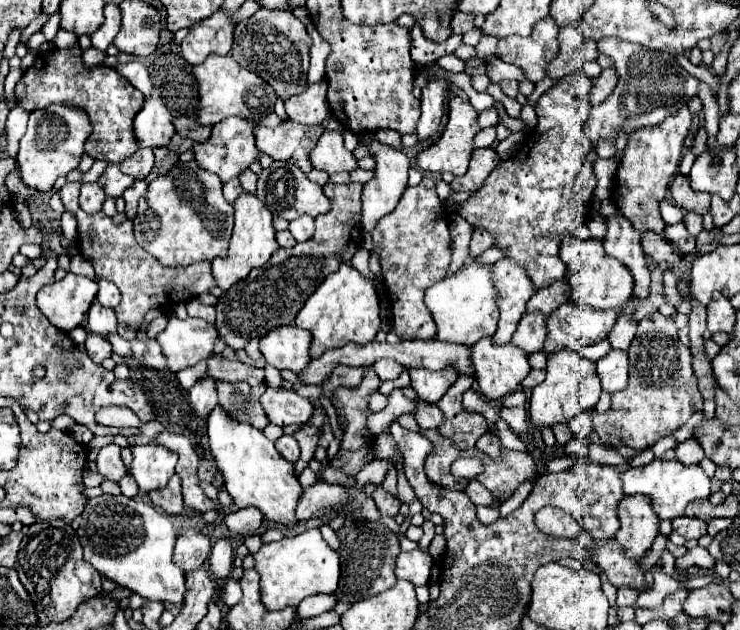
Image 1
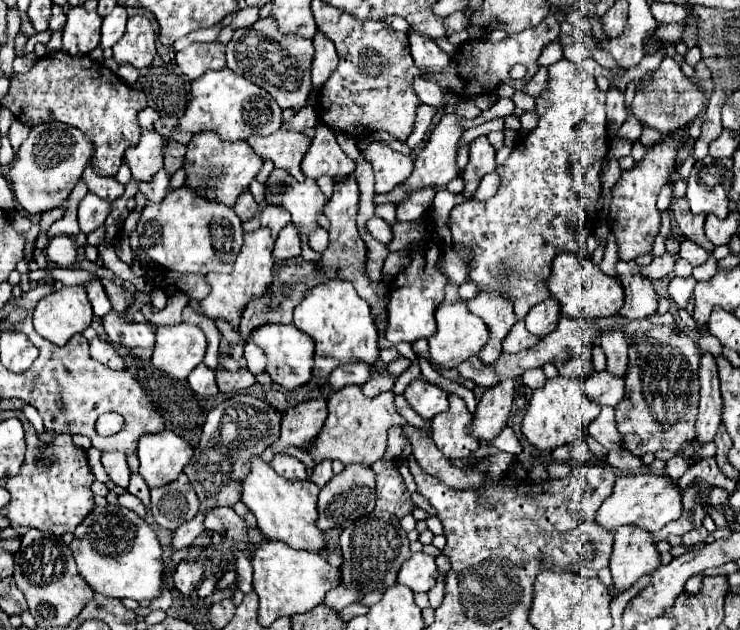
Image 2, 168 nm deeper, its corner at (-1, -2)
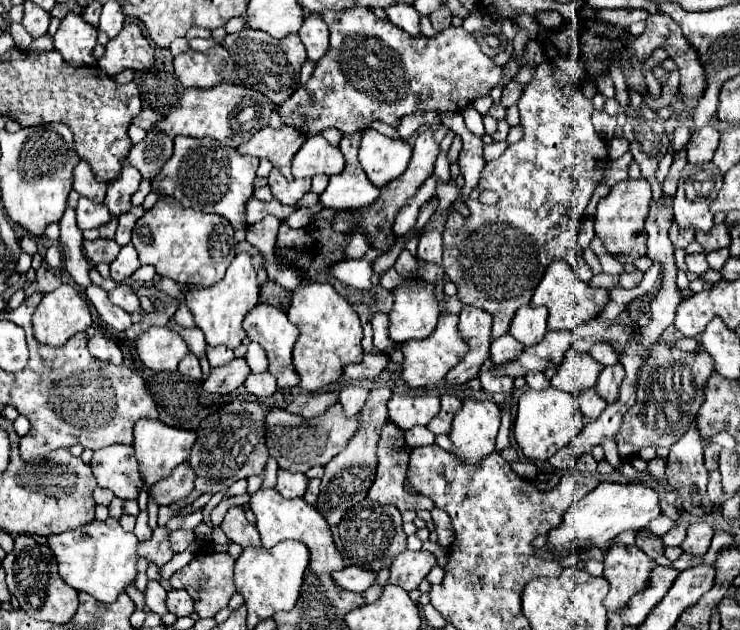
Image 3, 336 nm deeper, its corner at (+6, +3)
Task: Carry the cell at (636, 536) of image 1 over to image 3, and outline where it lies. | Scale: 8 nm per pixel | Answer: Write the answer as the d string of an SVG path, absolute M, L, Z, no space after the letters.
M611 544L603 556L603 564L603 576L611 584L609 594L603 600L609 612L623 608L635 592L643 590L651 570L655 568L655 560L647 558L647 554L643 554L635 544Z

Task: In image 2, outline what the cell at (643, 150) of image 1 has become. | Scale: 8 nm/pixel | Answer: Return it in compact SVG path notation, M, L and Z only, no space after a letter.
M672 131L670 139L664 139L662 143L654 145L646 153L646 157L638 161L634 169L624 171L620 181L614 185L608 225L616 235L620 261L634 261L636 257L648 255L652 251L652 243L660 233L660 211L656 209L656 197L664 187L664 183L674 173L680 143L682 143L682 131Z

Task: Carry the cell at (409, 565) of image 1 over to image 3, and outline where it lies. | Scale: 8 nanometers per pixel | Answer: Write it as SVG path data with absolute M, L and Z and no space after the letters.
M405 550L393 560L389 568L391 570L389 582L395 586L401 586L407 592L415 590L421 584L421 580L427 576L433 564L435 564L435 556L431 552Z

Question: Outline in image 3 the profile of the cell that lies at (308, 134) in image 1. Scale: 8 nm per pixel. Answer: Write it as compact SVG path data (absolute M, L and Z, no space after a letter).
M265 126L257 134L253 134L251 140L237 146L241 154L251 154L255 158L267 158L281 174L285 174L287 180L291 180L291 160L297 154L297 150L303 146L307 136L303 136L299 130L285 126L281 130L275 130L271 126Z

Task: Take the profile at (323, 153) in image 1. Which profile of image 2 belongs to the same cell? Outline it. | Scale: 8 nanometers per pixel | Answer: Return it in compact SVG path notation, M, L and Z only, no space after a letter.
M318 125L316 137L312 139L306 157L302 159L302 173L310 179L318 179L322 175L346 177L354 169L356 163L338 147L334 131L330 131L326 125Z

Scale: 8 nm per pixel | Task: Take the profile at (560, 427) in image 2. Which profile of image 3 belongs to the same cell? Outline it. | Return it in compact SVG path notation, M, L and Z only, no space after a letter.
M553 386L537 392L537 390L525 390L519 398L517 406L517 418L513 424L513 434L523 450L523 454L531 460L549 460L559 448L567 446L585 426L583 414L575 410L575 396L567 394L563 390L555 390Z

